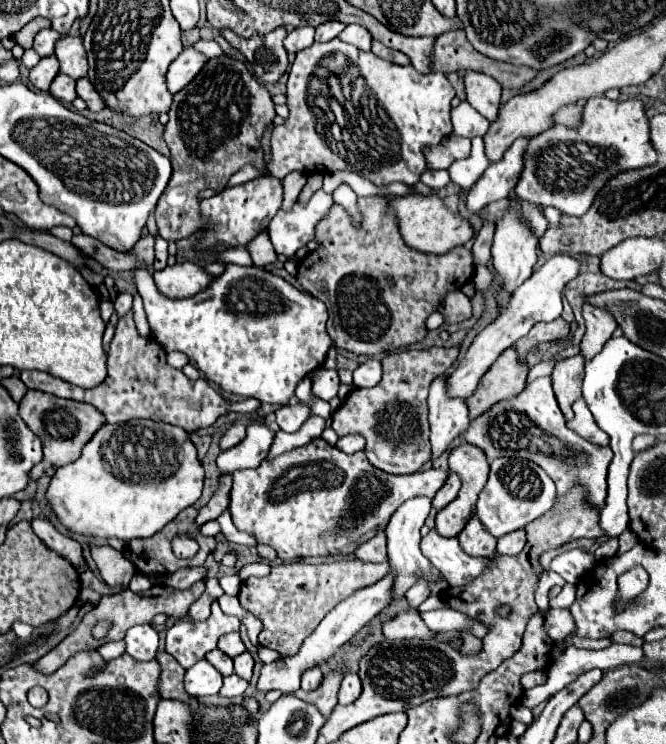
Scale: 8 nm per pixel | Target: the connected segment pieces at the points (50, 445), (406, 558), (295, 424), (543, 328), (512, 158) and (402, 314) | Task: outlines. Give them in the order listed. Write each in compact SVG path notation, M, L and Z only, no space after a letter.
M42 390L26 392L26 396L20 402L20 416L30 426L30 430L42 440L42 450L44 450L42 462L30 470L30 480L38 480L40 476L52 476L56 468L74 462L80 456L86 440L90 440L94 432L104 424L104 416L94 406L64 400Z
M412 498L412 500L406 500L390 518L388 526L386 526L386 538L388 538L388 564L390 564L390 570L394 574L394 582L392 582L392 600L398 600L400 596L404 596L408 592L408 588L412 588L414 584L428 584L430 588L430 594L432 596L442 596L450 584L444 580L444 578L438 578L438 580L428 580L424 576L420 576L420 572L432 572L434 566L428 558L424 558L422 550L420 550L420 528L430 512L430 500L428 498Z
M306 404L296 406L282 406L276 412L276 422L284 432L296 432L300 424L310 416L310 408Z
M556 318L552 322L538 322L538 324L532 326L532 330L524 338L520 338L514 344L514 350L518 352L520 362L524 362L532 348L536 348L542 342L562 340L562 338L568 336L568 332L570 332L570 324L564 318Z
M528 138L516 140L504 154L500 162L494 162L486 168L486 172L476 180L476 184L468 190L466 198L466 210L470 214L476 214L480 208L484 208L490 202L496 202L500 198L506 198L510 190L516 186L516 180L520 176L522 168L522 154L526 148Z
M358 198L358 210L362 216L360 224L354 224L352 216L338 204L316 224L318 248L298 262L298 282L300 286L322 300L328 308L328 334L332 336L336 348L344 348L354 354L374 356L380 352L402 350L414 342L424 340L428 334L426 318L442 304L445 295L452 290L461 289L474 274L472 252L464 246L456 246L452 252L443 255L420 254L408 248L398 232L394 214L386 208L388 198Z

